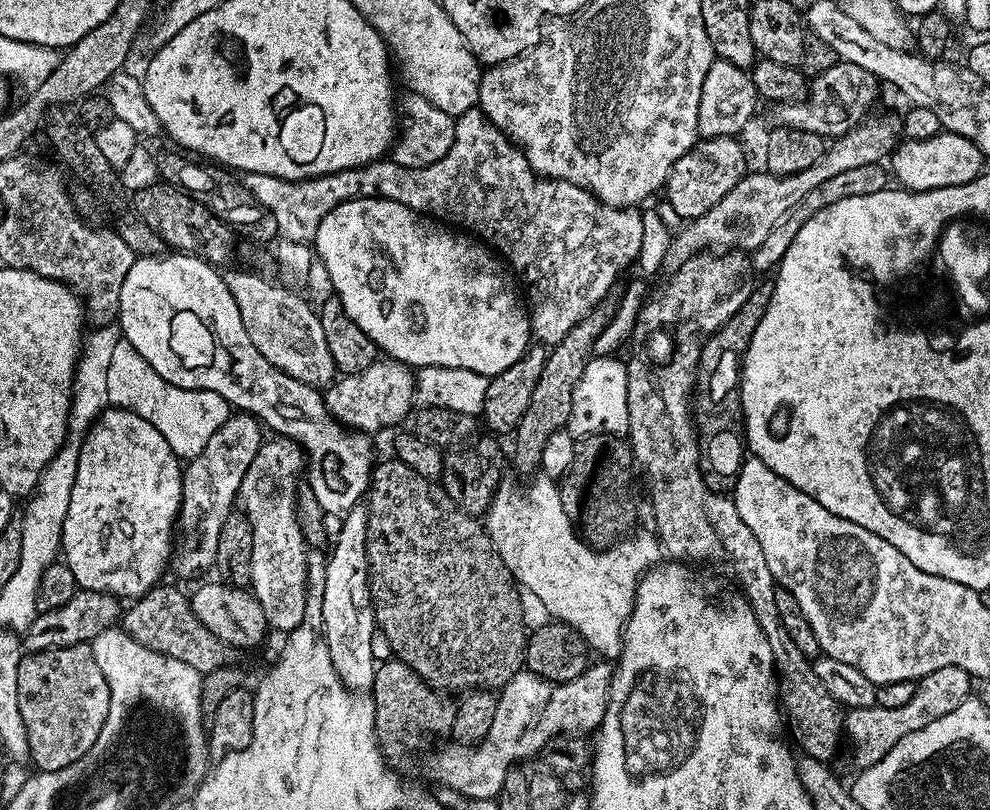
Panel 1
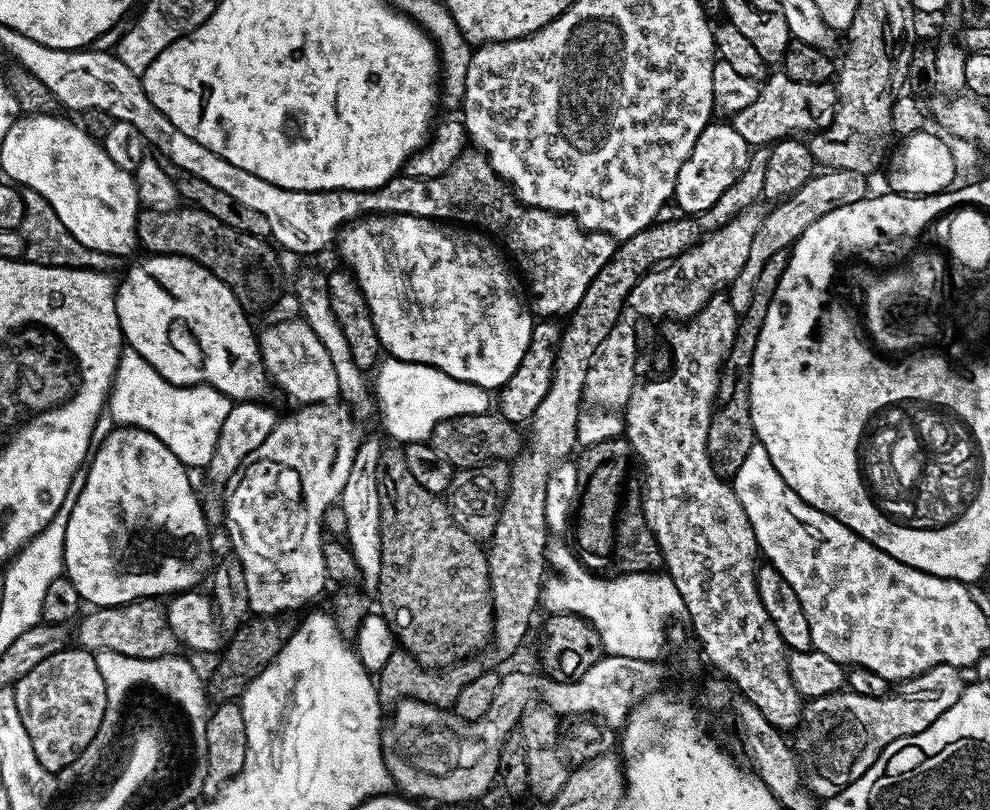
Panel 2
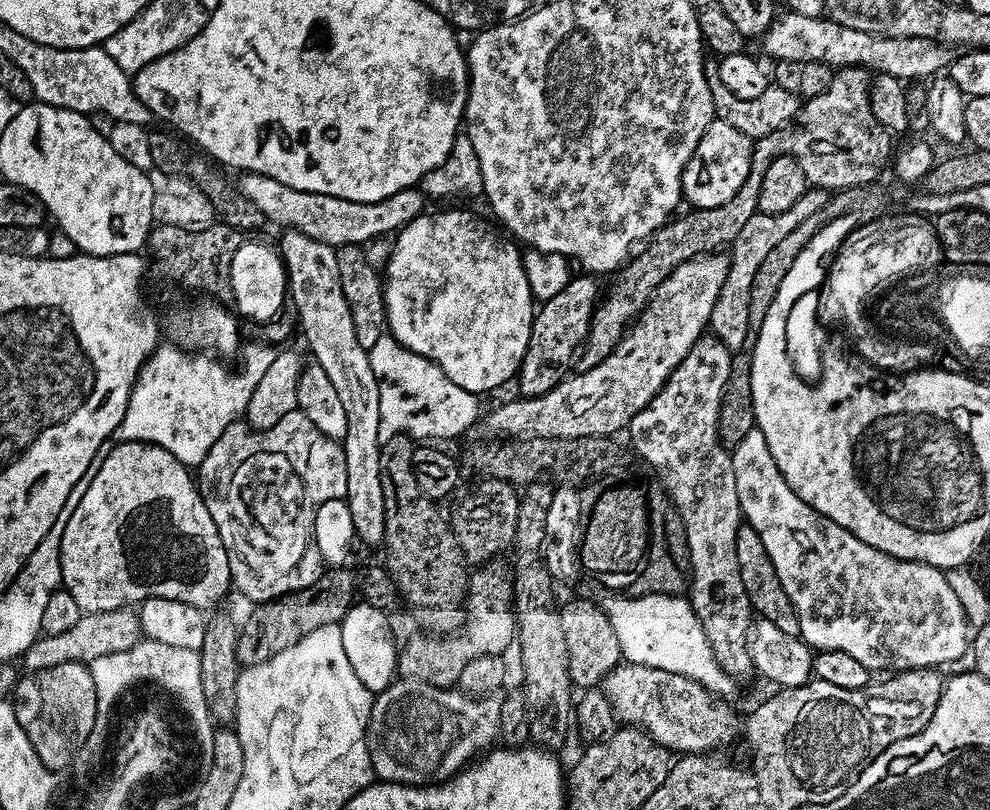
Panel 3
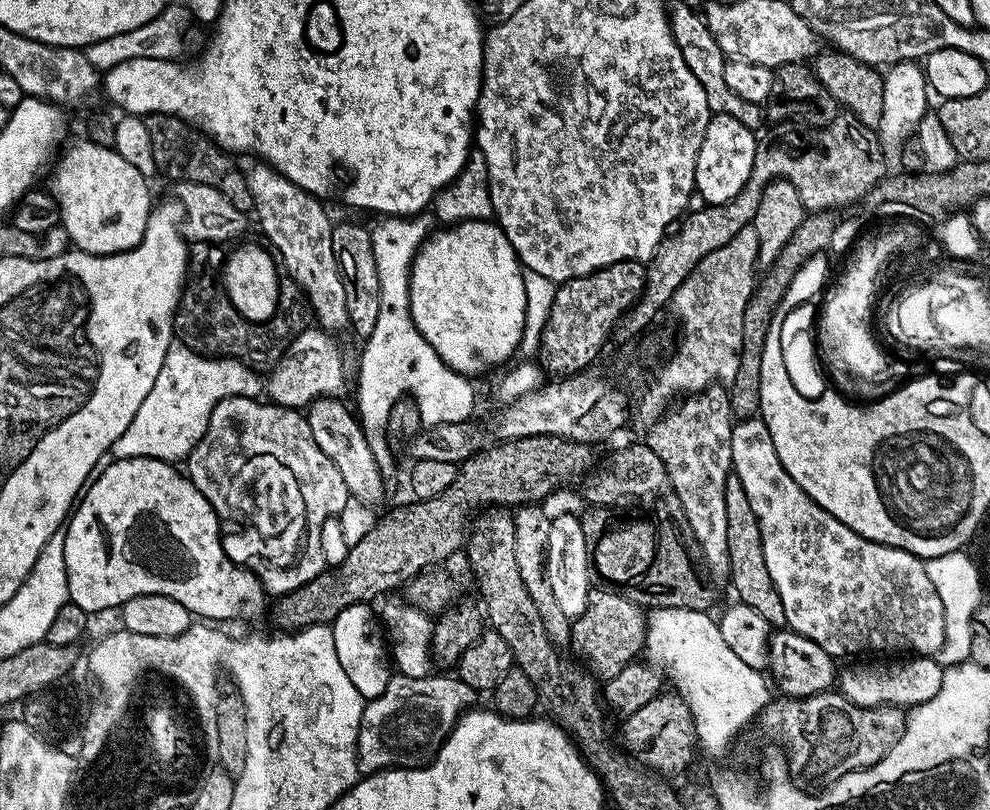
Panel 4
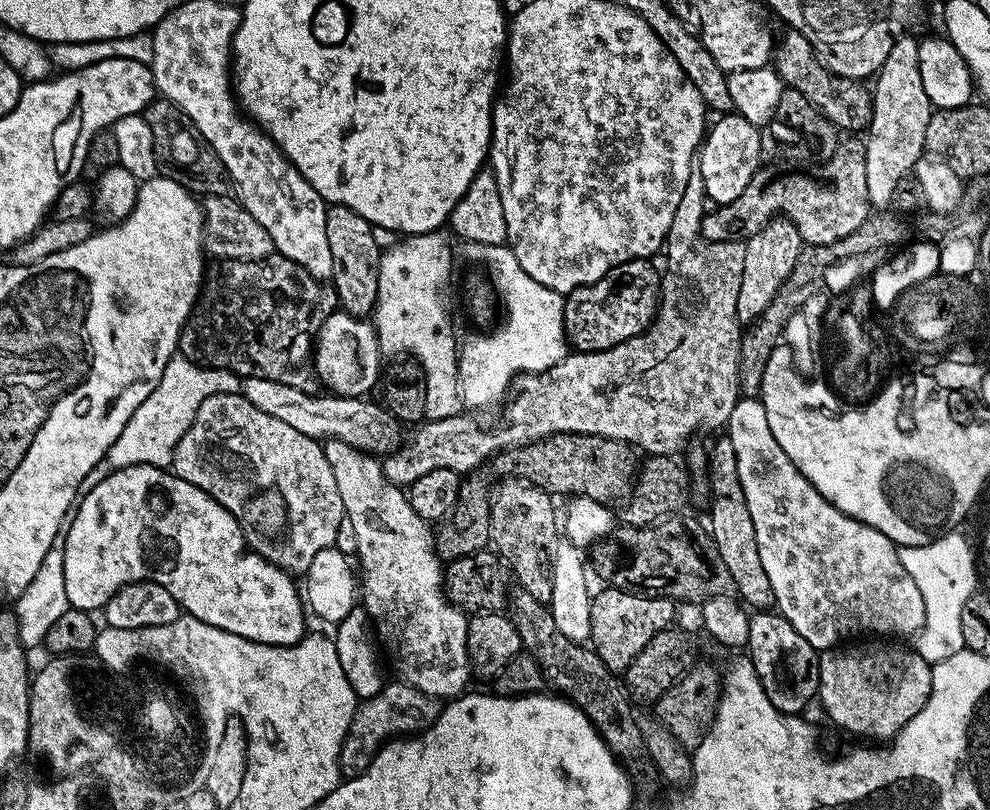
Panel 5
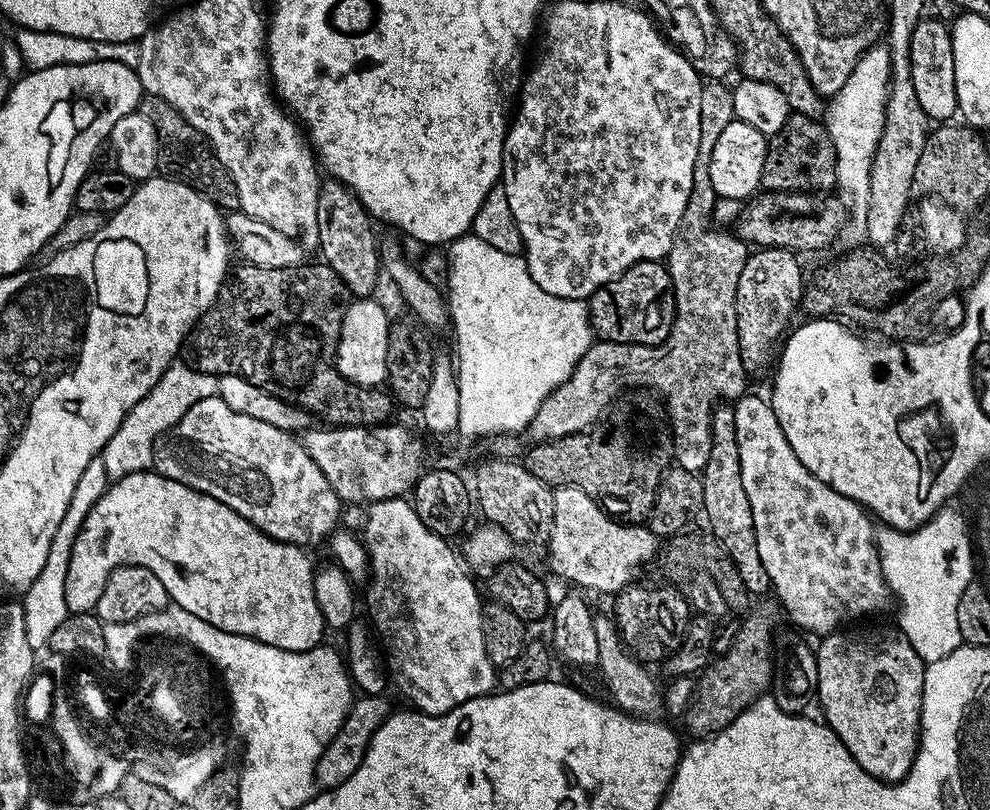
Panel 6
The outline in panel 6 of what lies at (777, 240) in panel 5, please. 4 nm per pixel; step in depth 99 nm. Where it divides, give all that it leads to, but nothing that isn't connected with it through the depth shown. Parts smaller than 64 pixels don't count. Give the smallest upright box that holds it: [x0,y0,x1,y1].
[736,247,806,373]

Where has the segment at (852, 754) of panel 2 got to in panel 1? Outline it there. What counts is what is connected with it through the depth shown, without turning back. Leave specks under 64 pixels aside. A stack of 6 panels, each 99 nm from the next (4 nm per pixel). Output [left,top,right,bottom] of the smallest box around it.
[844,666,973,769]

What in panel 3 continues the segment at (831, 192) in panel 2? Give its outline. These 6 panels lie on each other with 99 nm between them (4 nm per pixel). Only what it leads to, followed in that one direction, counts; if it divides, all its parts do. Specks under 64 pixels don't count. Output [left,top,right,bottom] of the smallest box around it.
[710,186,829,350]

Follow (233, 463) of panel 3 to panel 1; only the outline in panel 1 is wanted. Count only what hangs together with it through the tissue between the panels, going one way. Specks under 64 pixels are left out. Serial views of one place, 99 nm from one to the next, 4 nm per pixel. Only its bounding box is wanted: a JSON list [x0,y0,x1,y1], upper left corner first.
[238,358,416,634]

